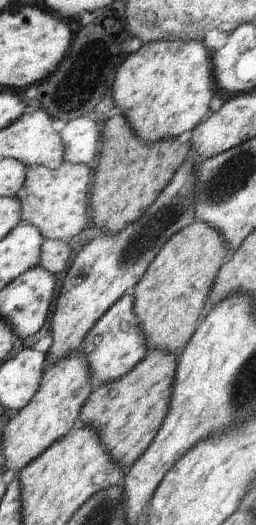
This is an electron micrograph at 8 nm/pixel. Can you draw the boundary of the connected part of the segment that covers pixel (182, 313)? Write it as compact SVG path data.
M197 221L182 228L165 242L141 280L131 290L134 313L148 350L161 349L179 357L207 313L210 288L228 257L222 234Z

